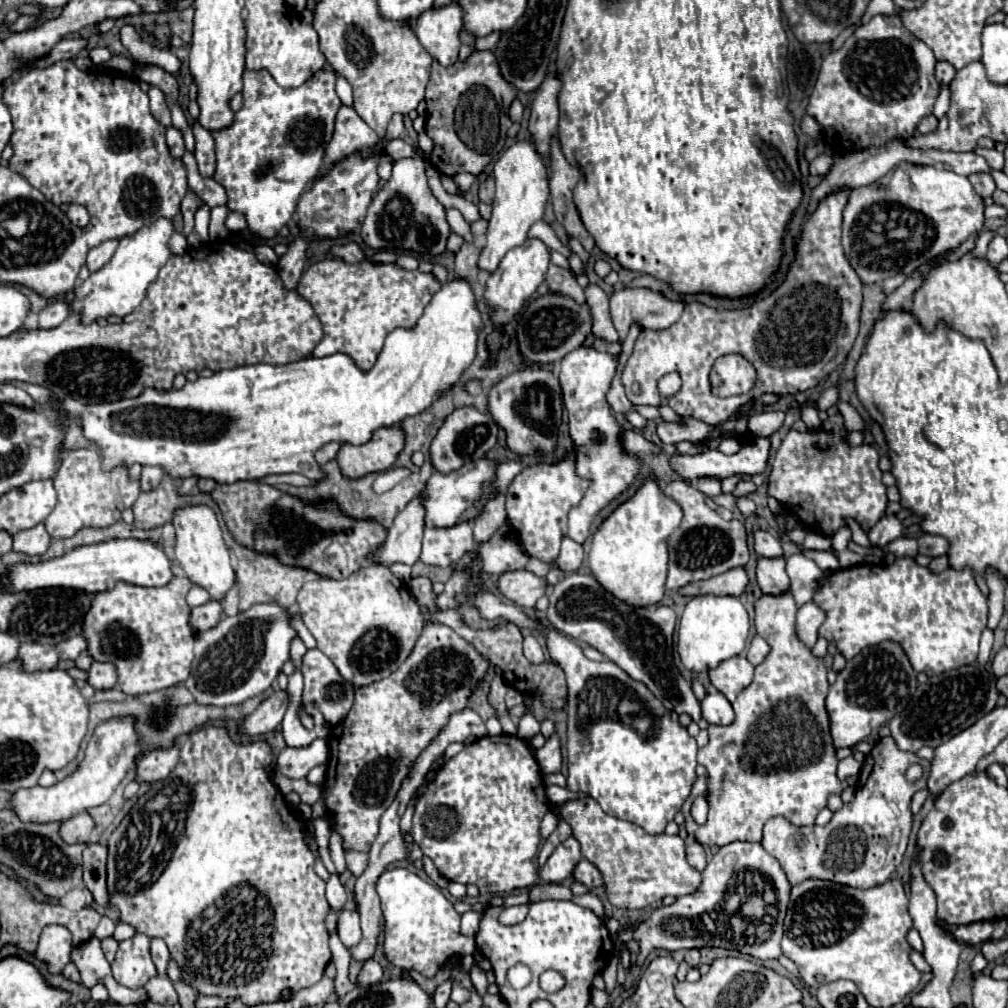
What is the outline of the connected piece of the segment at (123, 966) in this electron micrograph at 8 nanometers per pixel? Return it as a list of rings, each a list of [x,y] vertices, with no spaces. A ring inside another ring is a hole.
[[[135,934],[133,938],[119,942],[117,956],[111,964],[113,978],[119,984],[139,988],[145,986],[149,978],[157,976],[157,968],[149,954],[149,942],[151,938],[145,934]]]

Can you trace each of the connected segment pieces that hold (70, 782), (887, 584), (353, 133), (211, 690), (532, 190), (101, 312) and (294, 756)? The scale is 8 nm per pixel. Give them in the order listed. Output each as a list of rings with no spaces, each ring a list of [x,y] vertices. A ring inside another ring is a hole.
[[[115,716],[99,724],[87,744],[85,760],[79,768],[65,780],[57,782],[51,788],[21,788],[13,794],[13,810],[25,822],[63,822],[79,812],[85,812],[93,806],[107,802],[113,790],[121,784],[125,774],[135,766],[137,756],[141,754],[141,734],[135,728],[137,716]]]
[[[909,556],[897,558],[891,566],[861,564],[833,572],[829,574],[829,584],[825,584],[825,588],[821,588],[821,592],[817,592],[813,600],[827,612],[827,618],[819,628],[819,636],[827,638],[829,642],[835,642],[839,652],[843,652],[847,660],[863,648],[891,638],[903,646],[915,672],[925,672],[927,676],[975,662],[979,652],[981,630],[987,624],[987,596],[977,588],[971,568],[947,568],[935,574],[929,568],[919,566],[915,558]]]
[[[341,106],[335,120],[335,134],[323,160],[323,168],[329,168],[333,160],[341,160],[341,156],[349,156],[349,152],[357,152],[357,148],[373,148],[379,138],[353,108]]]
[[[263,602],[237,616],[225,616],[215,628],[197,634],[191,676],[185,680],[195,702],[229,706],[265,692],[289,660],[291,640],[297,638],[297,630],[291,626],[291,616],[293,614],[281,604]]]
[[[517,140],[515,144],[511,144],[495,162],[493,178],[497,184],[493,198],[493,214],[489,218],[487,244],[479,256],[479,268],[485,272],[493,272],[511,248],[527,240],[529,226],[543,218],[545,204],[549,202],[549,178],[545,156],[537,152],[533,140]]]
[[[159,218],[153,224],[137,230],[135,234],[121,238],[119,248],[113,254],[113,260],[109,260],[105,268],[93,272],[85,282],[77,286],[75,290],[77,300],[71,304],[71,310],[83,314],[85,324],[97,318],[107,318],[111,314],[123,318],[129,312],[133,312],[145,298],[147,288],[157,280],[159,270],[171,258],[169,242],[171,242],[173,232],[175,232],[173,222],[169,218]]]
[[[323,738],[313,740],[309,746],[291,748],[285,746],[281,756],[277,758],[277,766],[281,764],[281,774],[289,778],[305,778],[315,766],[327,764],[329,760],[329,746]]]

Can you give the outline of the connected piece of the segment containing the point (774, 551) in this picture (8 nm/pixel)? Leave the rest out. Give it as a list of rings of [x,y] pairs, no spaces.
[[[763,530],[755,532],[755,552],[761,558],[781,558],[783,556],[781,542]]]

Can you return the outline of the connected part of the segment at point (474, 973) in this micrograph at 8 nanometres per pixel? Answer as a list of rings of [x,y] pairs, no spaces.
[[[473,964],[473,968],[471,968],[471,982],[479,996],[487,994],[487,986],[489,986],[487,976],[485,976],[485,972],[481,972],[481,968],[477,968],[477,964]]]

